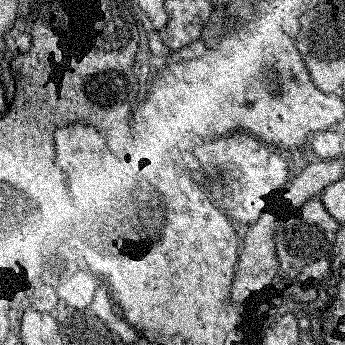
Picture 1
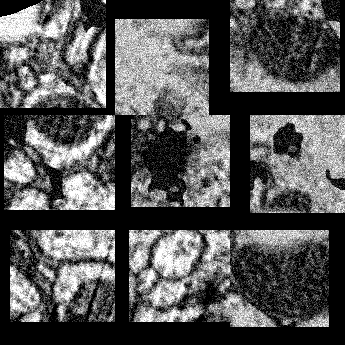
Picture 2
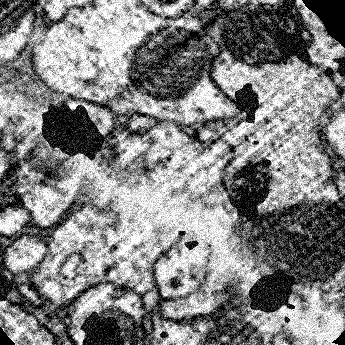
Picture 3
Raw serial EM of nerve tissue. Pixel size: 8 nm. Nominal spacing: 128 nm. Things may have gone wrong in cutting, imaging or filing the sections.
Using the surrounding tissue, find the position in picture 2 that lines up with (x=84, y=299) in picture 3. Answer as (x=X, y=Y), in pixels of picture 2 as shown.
(x=69, y=258)

